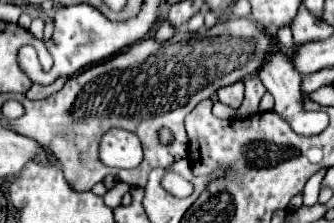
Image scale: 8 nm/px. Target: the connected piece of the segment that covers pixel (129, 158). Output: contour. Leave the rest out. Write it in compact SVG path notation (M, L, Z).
M109 129L101 141L101 161L107 167L135 169L143 159L141 143L131 131Z

